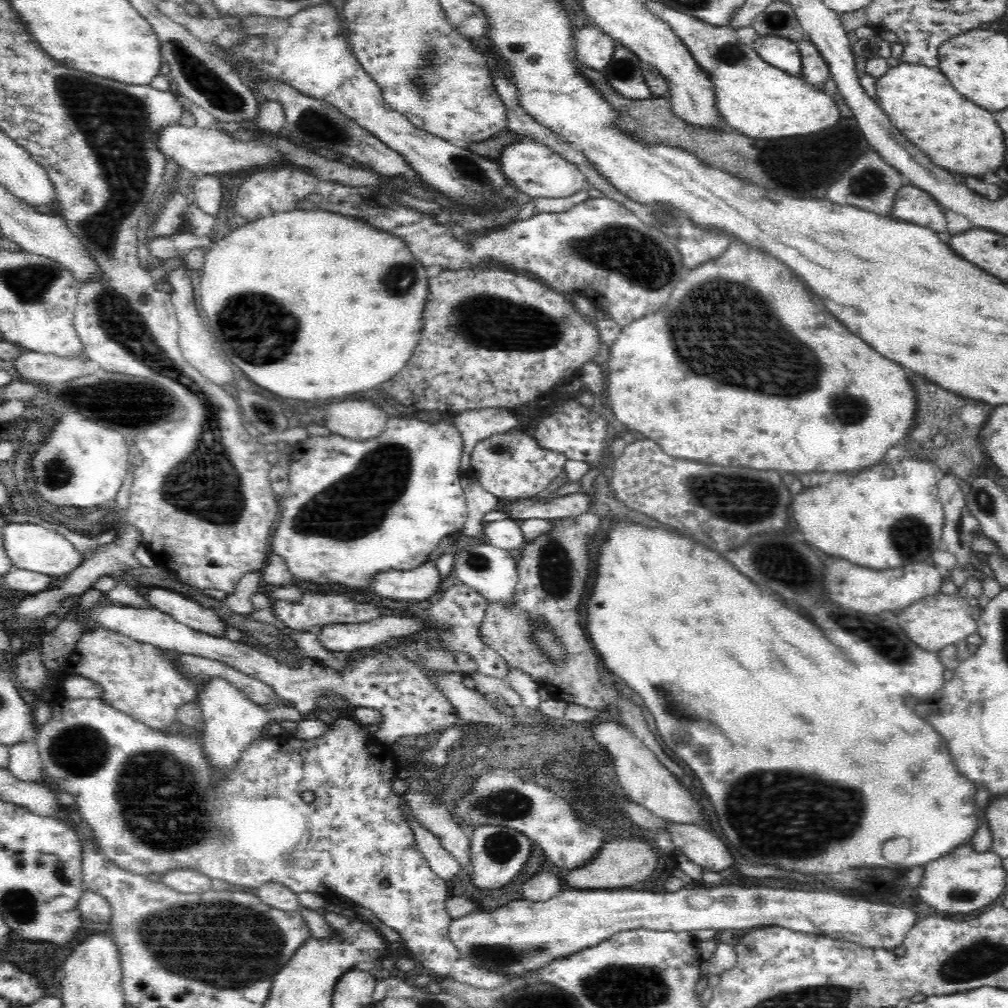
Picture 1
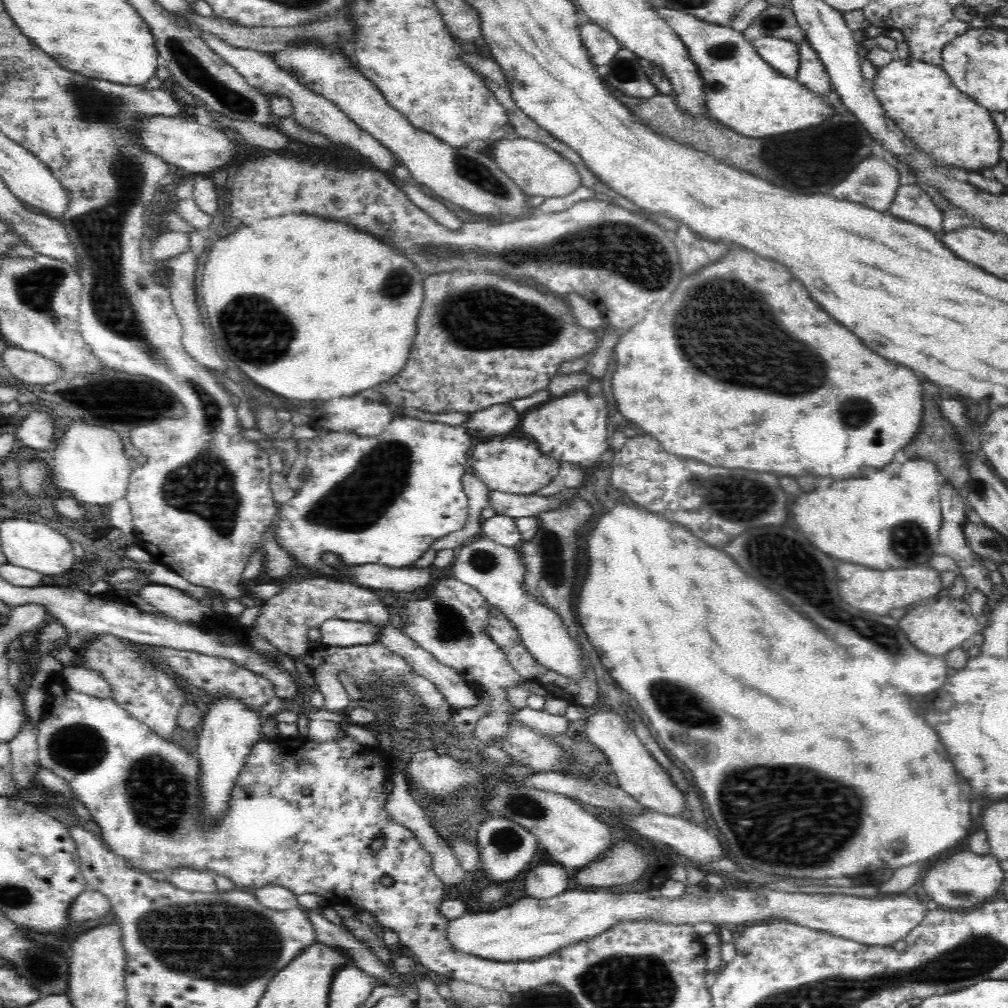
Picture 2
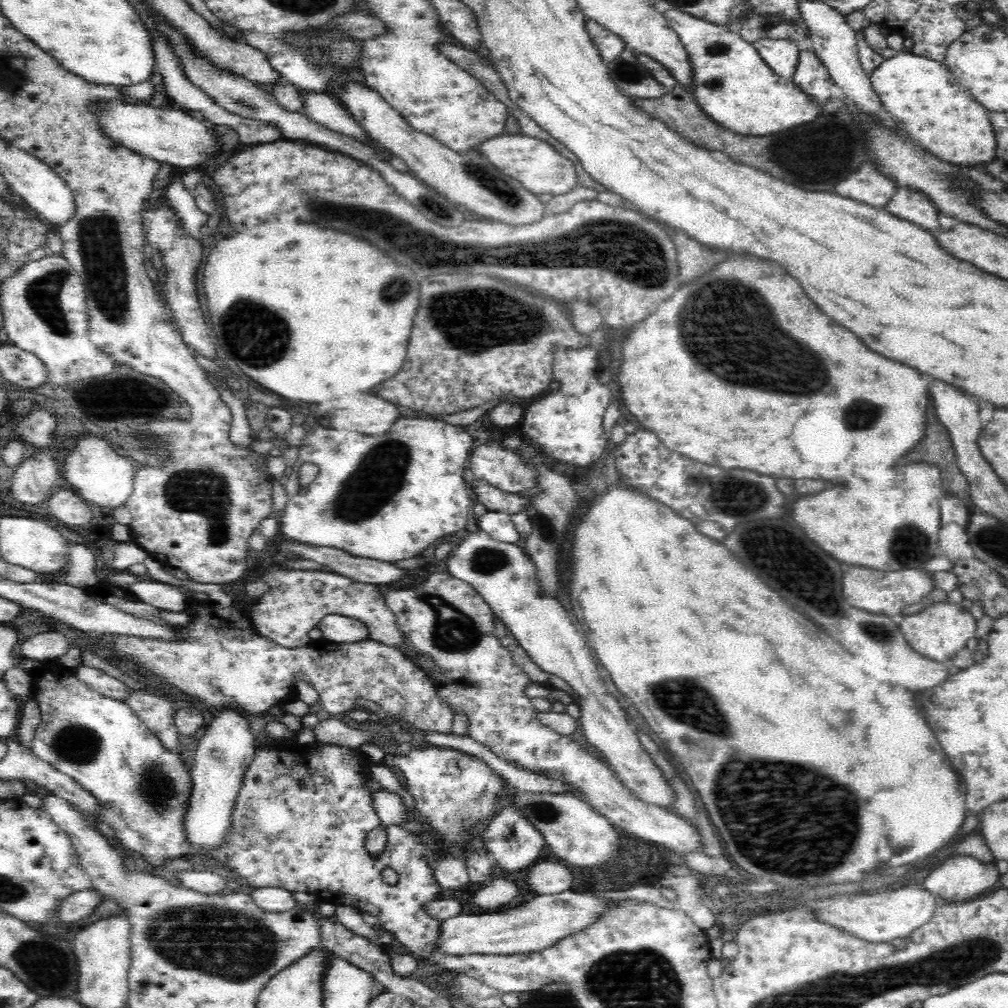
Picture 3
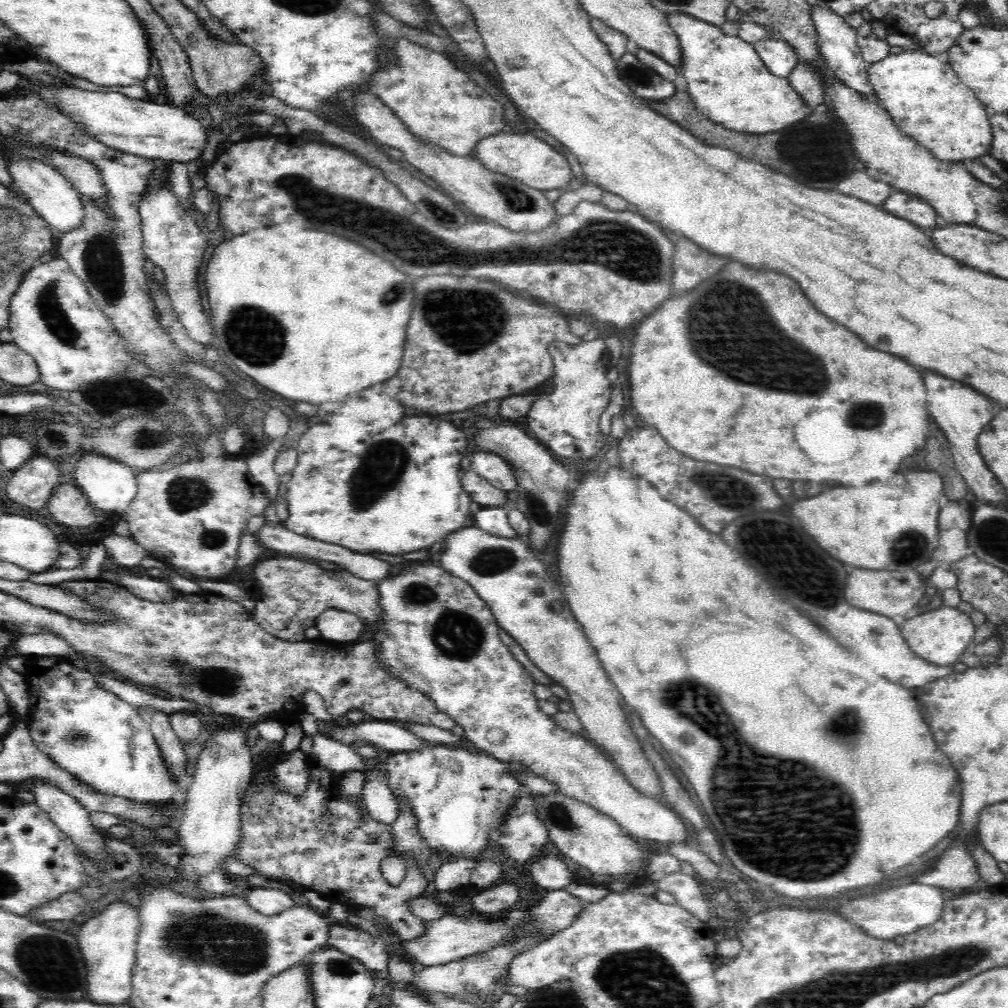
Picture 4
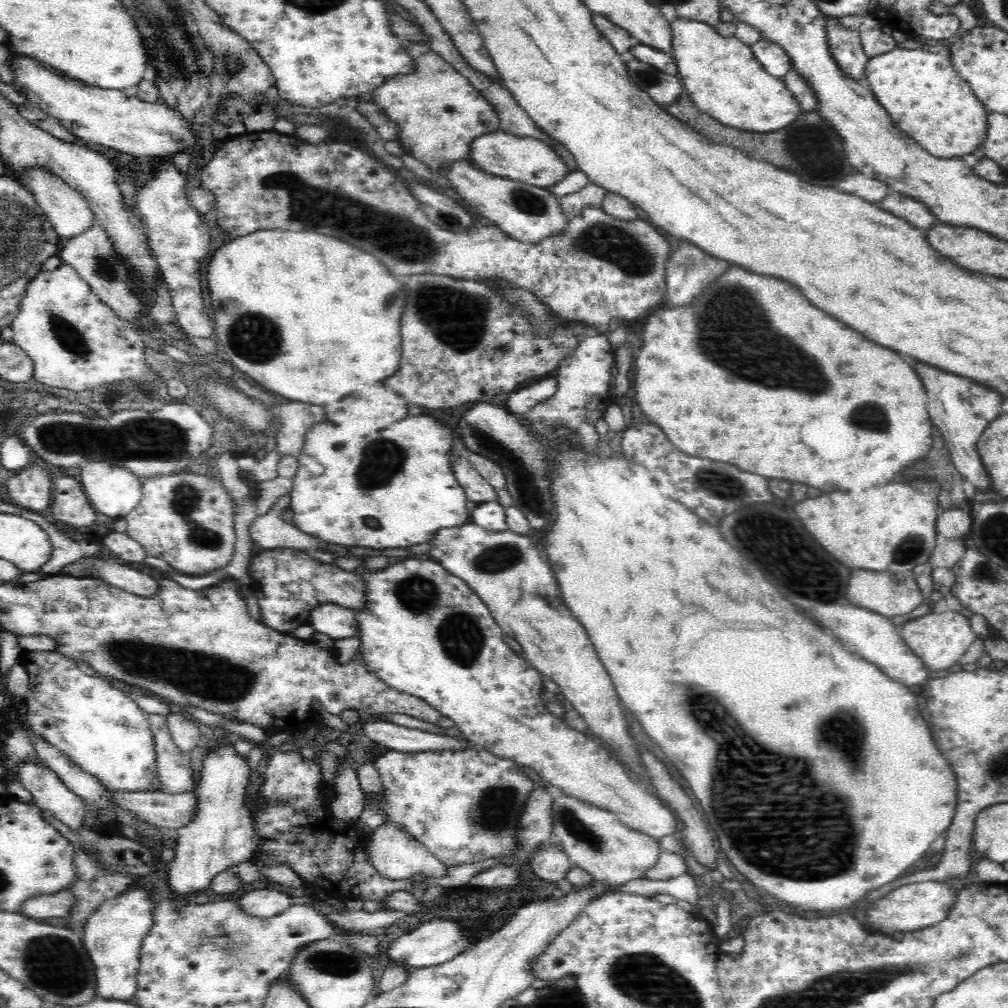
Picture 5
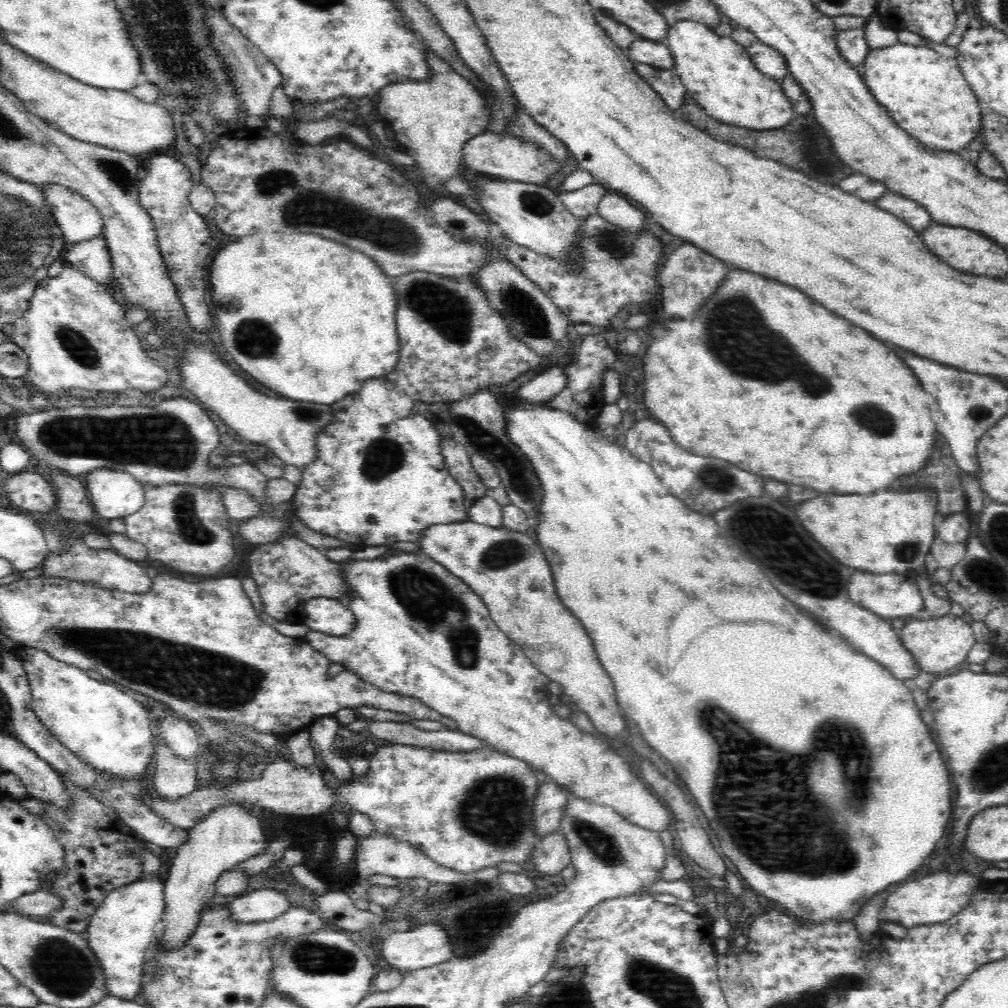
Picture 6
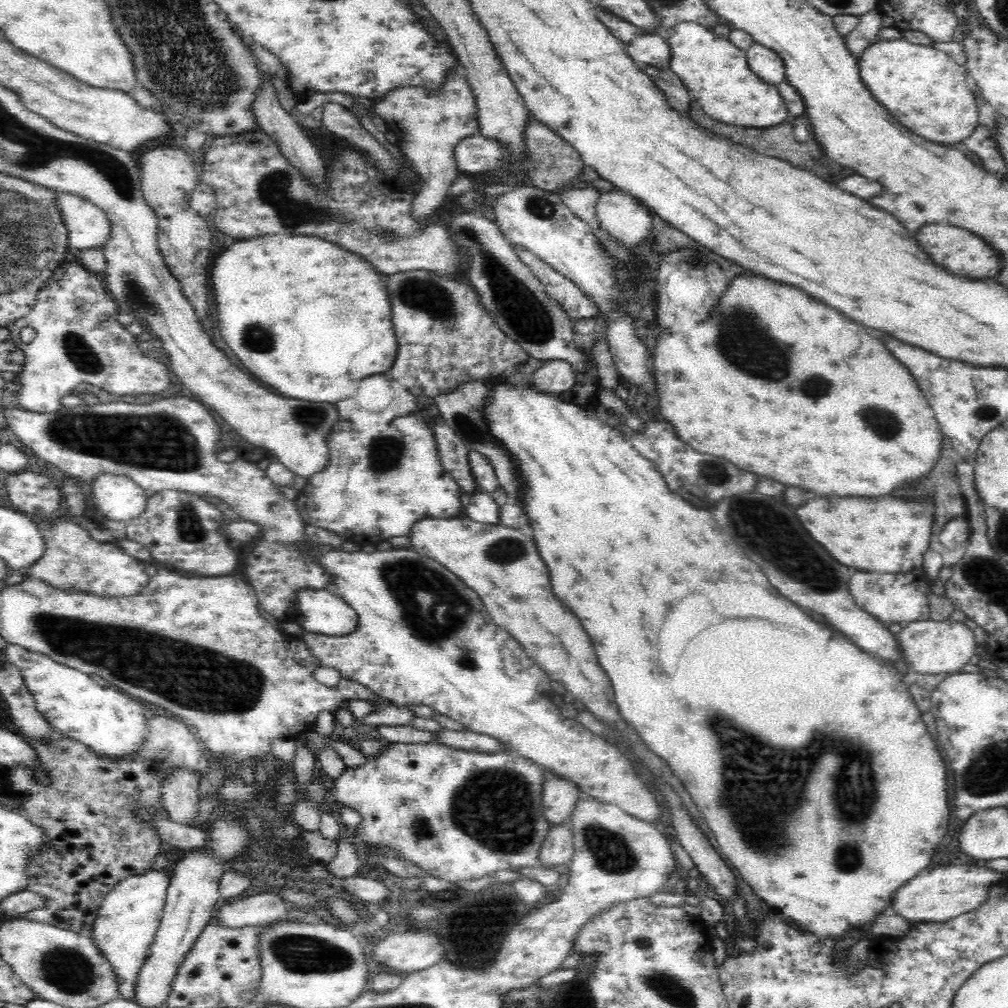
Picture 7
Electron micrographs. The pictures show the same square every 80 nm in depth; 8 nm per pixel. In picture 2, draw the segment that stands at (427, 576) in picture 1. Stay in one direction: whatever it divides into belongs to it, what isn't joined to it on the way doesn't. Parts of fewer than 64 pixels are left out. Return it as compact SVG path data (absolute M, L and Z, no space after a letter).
M379 565L358 566L354 574L357 585L366 589L398 592L420 592L434 582L428 567L392 568Z

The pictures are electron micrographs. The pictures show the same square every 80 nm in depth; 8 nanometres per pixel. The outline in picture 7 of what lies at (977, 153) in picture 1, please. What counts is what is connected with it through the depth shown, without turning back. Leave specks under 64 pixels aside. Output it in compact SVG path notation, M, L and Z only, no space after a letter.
M881 40L859 56L859 73L868 90L890 114L926 140L953 146L977 129L978 105L964 65L958 65L944 51L908 40Z

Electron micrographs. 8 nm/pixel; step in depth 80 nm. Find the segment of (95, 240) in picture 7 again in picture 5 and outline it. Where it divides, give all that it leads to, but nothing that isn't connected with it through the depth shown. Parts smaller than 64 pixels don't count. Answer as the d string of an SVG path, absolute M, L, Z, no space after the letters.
M26 169L23 174L17 175L17 179L21 180L24 186L32 191L32 196L36 199L38 207L44 212L49 223L52 223L54 230L61 238L72 238L77 233L92 228L96 219L88 201L75 188L64 183L56 174L46 169Z

